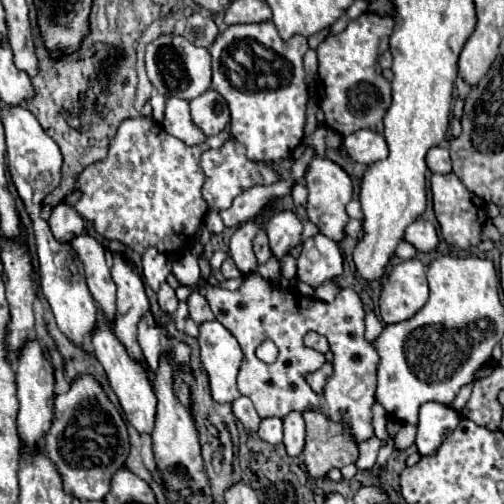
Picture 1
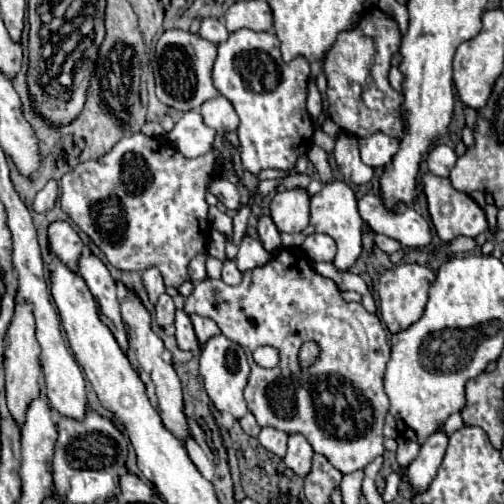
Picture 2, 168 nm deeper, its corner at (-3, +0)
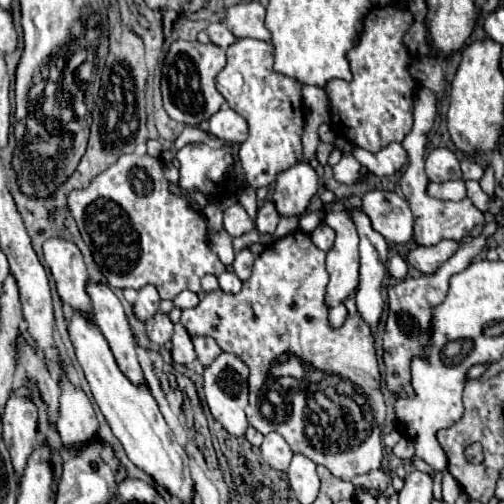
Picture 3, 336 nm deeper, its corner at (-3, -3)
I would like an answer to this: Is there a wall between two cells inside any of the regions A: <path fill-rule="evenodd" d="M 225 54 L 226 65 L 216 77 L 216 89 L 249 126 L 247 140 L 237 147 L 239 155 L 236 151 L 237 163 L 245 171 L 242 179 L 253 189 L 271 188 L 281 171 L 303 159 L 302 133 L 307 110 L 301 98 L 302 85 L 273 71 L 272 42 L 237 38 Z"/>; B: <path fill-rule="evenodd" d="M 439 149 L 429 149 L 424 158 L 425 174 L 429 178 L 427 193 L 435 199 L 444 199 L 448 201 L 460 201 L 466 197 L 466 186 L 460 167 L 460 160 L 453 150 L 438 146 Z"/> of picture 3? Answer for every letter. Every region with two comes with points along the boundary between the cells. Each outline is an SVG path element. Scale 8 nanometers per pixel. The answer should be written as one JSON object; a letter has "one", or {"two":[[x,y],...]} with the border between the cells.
{"A":"one","B":{"two":[[462,180],[449,179],[437,183],[430,182]]}}

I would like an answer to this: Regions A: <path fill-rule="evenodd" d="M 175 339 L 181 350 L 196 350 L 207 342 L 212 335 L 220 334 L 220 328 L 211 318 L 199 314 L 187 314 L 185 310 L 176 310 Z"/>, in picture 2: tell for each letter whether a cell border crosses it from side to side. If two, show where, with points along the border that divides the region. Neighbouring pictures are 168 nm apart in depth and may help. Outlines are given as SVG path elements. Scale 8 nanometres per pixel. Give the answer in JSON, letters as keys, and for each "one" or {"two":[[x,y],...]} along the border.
{"A":{"two":[[190,315],[189,319],[200,345]]}}

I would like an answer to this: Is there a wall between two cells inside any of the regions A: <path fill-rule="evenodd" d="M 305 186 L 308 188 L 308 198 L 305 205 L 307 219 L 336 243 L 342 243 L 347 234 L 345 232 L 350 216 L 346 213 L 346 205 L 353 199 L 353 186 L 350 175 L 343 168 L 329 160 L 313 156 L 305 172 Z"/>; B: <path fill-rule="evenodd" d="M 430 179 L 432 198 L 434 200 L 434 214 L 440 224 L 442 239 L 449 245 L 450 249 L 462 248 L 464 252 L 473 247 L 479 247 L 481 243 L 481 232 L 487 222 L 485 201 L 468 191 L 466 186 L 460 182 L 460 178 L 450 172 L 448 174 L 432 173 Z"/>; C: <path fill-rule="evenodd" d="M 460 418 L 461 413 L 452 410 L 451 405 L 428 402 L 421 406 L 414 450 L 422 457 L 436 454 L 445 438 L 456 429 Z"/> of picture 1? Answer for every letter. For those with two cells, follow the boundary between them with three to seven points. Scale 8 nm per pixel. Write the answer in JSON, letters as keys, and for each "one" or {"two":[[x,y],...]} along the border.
{"A":"one","B":"one","C":"one"}

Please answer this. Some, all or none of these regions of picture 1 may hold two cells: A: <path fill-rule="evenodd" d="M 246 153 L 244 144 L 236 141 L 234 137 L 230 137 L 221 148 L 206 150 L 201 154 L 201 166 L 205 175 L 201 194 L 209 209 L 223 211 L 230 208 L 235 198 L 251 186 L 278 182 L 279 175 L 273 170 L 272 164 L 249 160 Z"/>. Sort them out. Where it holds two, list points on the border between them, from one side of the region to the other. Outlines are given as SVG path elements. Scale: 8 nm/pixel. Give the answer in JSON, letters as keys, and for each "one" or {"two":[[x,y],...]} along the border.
{"A":"one"}

